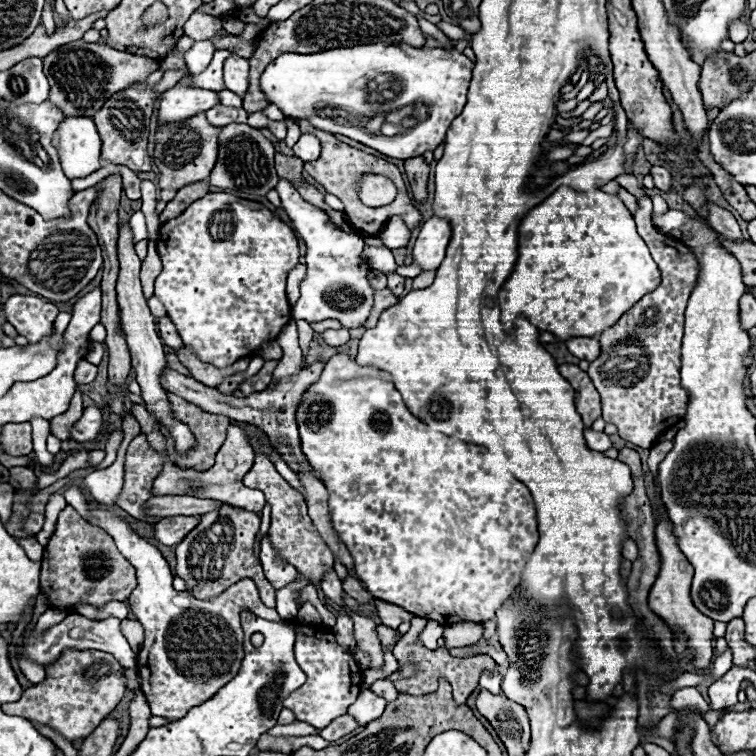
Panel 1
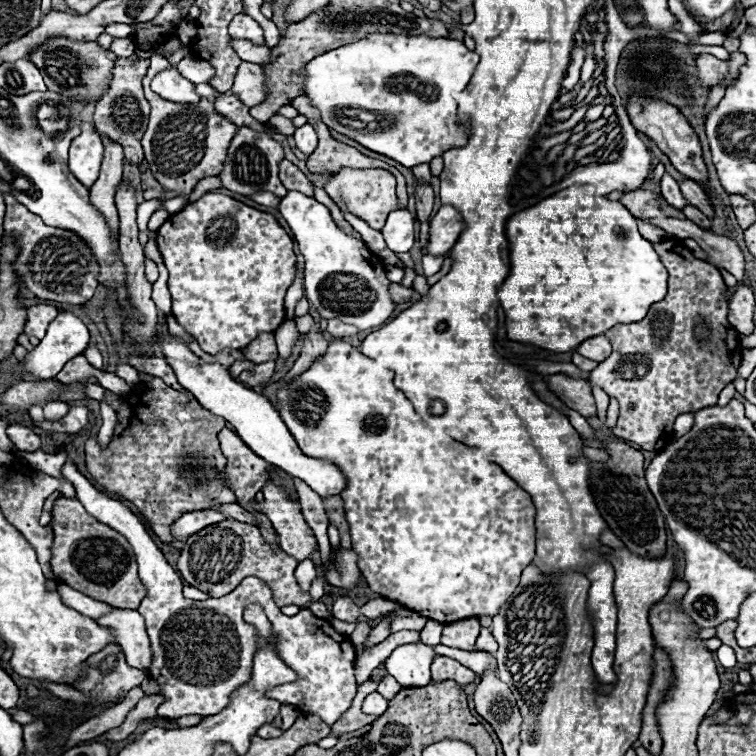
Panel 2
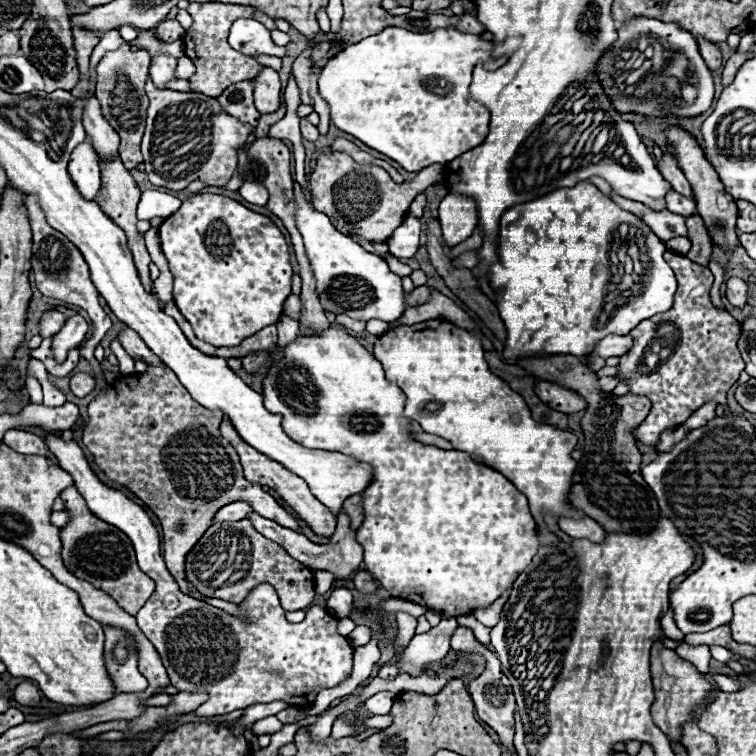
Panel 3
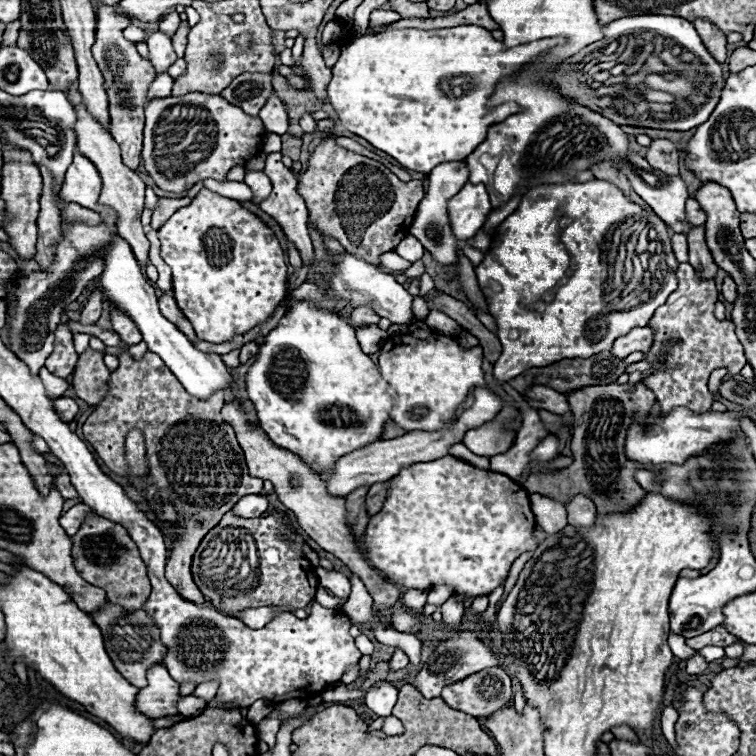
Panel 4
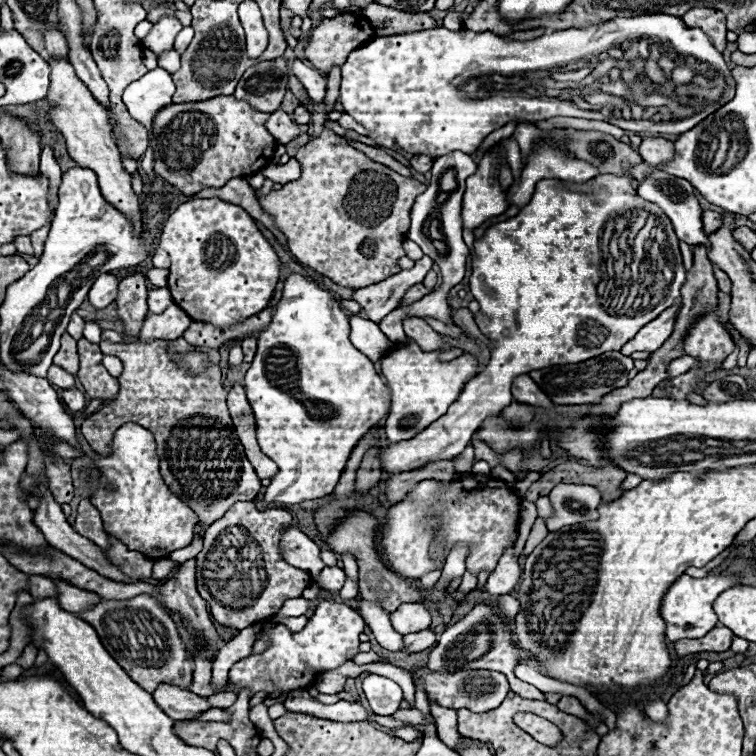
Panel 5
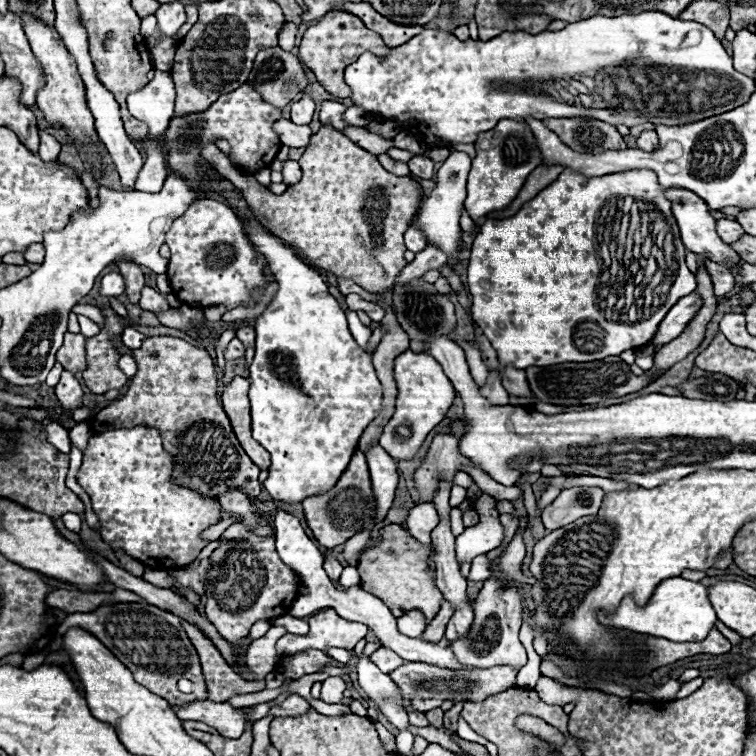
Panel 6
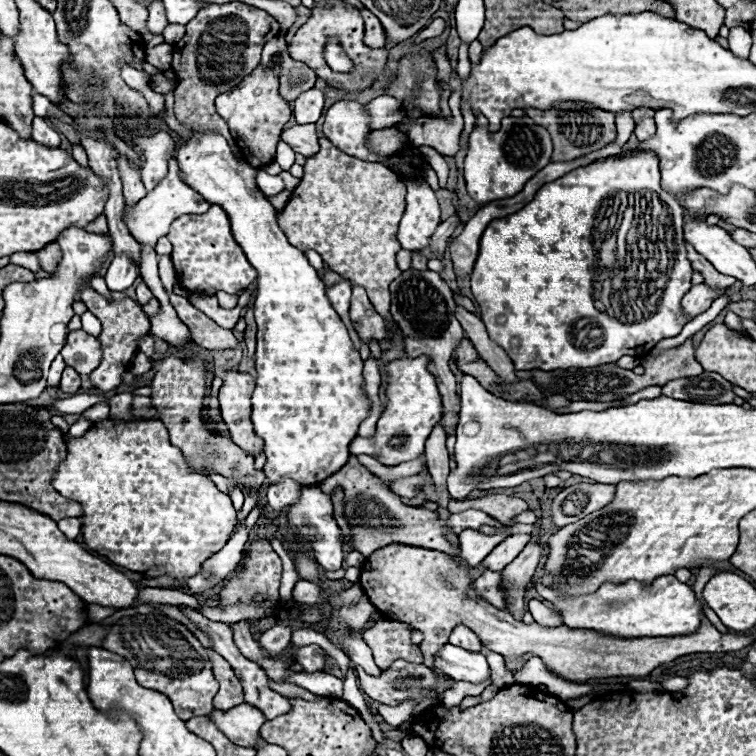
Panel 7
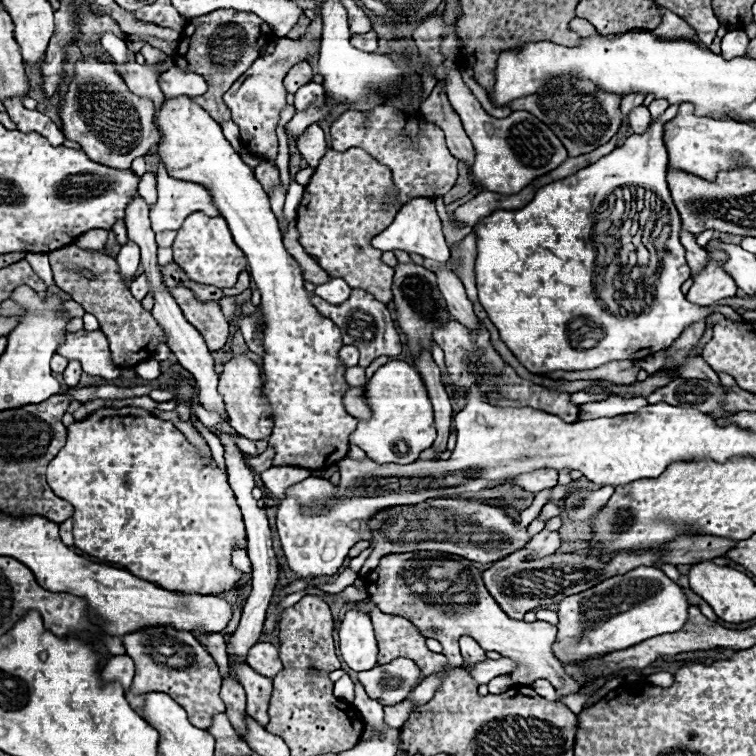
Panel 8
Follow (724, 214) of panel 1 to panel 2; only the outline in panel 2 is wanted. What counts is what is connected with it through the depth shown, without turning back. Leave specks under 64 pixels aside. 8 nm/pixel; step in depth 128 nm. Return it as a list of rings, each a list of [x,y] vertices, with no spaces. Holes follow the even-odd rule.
[[[684,180],[684,182],[680,182],[680,190],[682,190],[684,198],[686,198],[690,204],[694,204],[696,208],[700,208],[710,220],[714,220],[714,216],[716,216],[714,206],[710,204],[708,196],[704,194],[704,190],[702,190],[696,182],[692,182],[692,180]]]

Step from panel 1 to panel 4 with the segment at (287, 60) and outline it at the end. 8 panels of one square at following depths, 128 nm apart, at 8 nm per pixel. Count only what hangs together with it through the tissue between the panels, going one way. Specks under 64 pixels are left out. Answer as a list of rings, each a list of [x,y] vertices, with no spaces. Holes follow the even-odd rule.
[[[480,26],[364,34],[342,46],[326,92],[346,130],[396,158],[402,168],[428,174],[438,164],[464,160],[486,140],[490,124],[520,110],[512,102],[488,110],[486,100],[502,76],[534,62],[554,44],[558,40],[504,48]]]

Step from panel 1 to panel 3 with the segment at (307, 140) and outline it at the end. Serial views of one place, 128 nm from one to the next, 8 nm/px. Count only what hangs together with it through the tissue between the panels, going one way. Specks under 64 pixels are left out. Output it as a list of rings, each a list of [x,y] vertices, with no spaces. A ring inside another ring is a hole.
[[[306,120],[300,122],[300,132],[302,132],[302,138],[308,140],[308,142],[316,142],[318,136],[320,136],[318,130],[316,130],[316,126],[310,124],[310,122],[306,122]]]

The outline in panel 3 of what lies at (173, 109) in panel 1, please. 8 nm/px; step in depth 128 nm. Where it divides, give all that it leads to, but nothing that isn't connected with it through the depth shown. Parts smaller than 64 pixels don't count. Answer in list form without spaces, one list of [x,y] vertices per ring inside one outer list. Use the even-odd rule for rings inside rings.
[[[160,54],[160,56],[154,56],[154,58],[152,58],[150,76],[152,76],[152,82],[154,82],[156,88],[164,90],[166,84],[176,78],[174,72],[176,72],[176,60],[174,60],[172,56]]]

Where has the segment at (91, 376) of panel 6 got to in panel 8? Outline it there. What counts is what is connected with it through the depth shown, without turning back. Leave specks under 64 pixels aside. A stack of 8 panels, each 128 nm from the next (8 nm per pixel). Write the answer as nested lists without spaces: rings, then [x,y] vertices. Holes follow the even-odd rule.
[[[70,244],[66,248],[58,248],[58,250],[50,252],[50,264],[52,264],[52,272],[54,272],[54,282],[64,292],[68,292],[72,296],[72,300],[82,304],[82,308],[86,312],[90,312],[98,318],[100,330],[106,334],[106,338],[110,342],[114,366],[118,366],[122,370],[132,368],[134,364],[150,358],[152,350],[144,350],[148,344],[164,342],[162,328],[158,328],[152,314],[146,312],[138,300],[132,298],[130,290],[118,276],[118,266],[116,266],[114,258],[110,258],[98,250],[82,250],[76,244]],[[76,266],[88,268],[96,278],[94,280],[82,278],[76,272]]]

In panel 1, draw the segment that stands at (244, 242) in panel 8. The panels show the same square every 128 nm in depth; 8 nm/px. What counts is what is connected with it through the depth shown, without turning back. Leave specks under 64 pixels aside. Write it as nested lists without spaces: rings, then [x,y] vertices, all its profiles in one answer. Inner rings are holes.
[[[336,354],[332,360],[326,362],[322,376],[316,384],[310,386],[306,396],[302,396],[302,406],[298,406],[296,412],[300,438],[302,438],[302,450],[308,462],[316,472],[320,472],[322,482],[328,490],[328,508],[330,508],[330,522],[332,528],[338,532],[340,540],[346,544],[354,558],[354,572],[360,582],[364,582],[366,590],[384,602],[402,606],[404,610],[412,612],[414,616],[436,620],[442,626],[452,626],[458,622],[488,622],[496,616],[496,610],[502,608],[506,598],[510,596],[514,584],[518,584],[518,576],[530,558],[530,552],[534,550],[538,542],[538,530],[536,530],[536,508],[532,502],[532,496],[528,488],[518,482],[512,476],[496,476],[492,474],[490,466],[484,464],[484,456],[478,454],[478,446],[448,438],[440,432],[430,430],[426,424],[422,424],[416,416],[410,414],[406,408],[402,396],[394,388],[392,376],[370,368],[370,366],[358,366],[352,358],[346,354]],[[168,516],[154,524],[152,538],[166,546],[174,546],[186,532],[190,532],[190,528],[194,528],[194,524],[198,524],[198,516]]]

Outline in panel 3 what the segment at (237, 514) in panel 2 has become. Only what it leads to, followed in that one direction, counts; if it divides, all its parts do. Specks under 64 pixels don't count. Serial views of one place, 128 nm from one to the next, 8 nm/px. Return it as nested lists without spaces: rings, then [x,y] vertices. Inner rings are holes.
[[[250,512],[246,518],[250,518],[250,522],[254,524],[254,528],[264,534],[266,538],[282,544],[282,548],[286,548],[286,552],[290,552],[290,556],[294,556],[298,562],[306,564],[308,568],[312,570],[328,570],[332,572],[336,578],[340,580],[346,580],[350,574],[358,572],[362,568],[362,546],[354,540],[354,530],[350,530],[350,520],[344,512],[340,512],[338,516],[338,524],[336,524],[336,532],[330,536],[328,544],[314,544],[310,542],[304,534],[298,534],[290,528],[284,528],[280,524],[276,524],[274,520],[268,520],[268,518],[262,518],[258,516],[256,512]]]

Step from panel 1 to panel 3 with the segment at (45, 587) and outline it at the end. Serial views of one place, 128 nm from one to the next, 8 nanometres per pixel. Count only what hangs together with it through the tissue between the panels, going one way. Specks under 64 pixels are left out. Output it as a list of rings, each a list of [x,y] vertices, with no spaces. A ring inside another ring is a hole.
[[[74,486],[66,488],[60,494],[60,498],[64,500],[64,510],[70,514],[68,524],[64,528],[60,528],[64,566],[74,576],[78,576],[78,578],[90,582],[92,586],[104,590],[106,594],[110,594],[118,602],[118,606],[122,606],[126,612],[136,614],[142,608],[142,604],[148,600],[148,596],[154,592],[154,582],[138,568],[136,554],[134,554],[134,548],[132,548],[128,536],[124,536],[124,532],[114,528],[112,524],[98,520],[86,508],[86,502],[82,500],[82,496],[76,492]]]

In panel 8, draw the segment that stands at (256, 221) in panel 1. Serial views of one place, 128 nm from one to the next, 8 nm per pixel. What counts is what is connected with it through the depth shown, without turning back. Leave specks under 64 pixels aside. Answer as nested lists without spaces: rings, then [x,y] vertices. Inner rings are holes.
[[[202,212],[190,214],[184,224],[176,230],[174,240],[174,262],[188,274],[192,282],[208,284],[216,288],[232,288],[238,280],[238,274],[248,270],[248,262],[242,250],[234,244],[228,224],[222,216],[206,216]]]

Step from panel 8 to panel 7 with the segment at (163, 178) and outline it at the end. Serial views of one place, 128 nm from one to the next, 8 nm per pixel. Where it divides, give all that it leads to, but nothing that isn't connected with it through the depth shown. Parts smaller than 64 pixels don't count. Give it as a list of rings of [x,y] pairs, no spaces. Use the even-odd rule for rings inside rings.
[[[160,44],[156,48],[146,50],[146,62],[156,66],[160,72],[170,68],[170,60],[172,60],[172,46],[170,44]],[[175,152],[170,157],[170,168],[166,178],[152,190],[148,192],[148,196],[144,196],[142,200],[138,200],[134,206],[124,206],[122,210],[122,220],[126,224],[126,228],[130,230],[130,234],[134,236],[134,240],[138,240],[140,244],[146,244],[150,248],[156,246],[158,238],[166,236],[170,224],[182,216],[182,214],[204,214],[210,208],[210,204],[192,188],[188,186],[182,178],[180,178],[180,170],[176,164]]]

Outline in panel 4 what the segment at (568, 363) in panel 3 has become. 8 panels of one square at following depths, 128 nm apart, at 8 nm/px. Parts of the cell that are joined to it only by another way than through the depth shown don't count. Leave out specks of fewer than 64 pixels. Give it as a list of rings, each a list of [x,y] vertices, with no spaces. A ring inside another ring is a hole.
[[[596,384],[578,388],[566,394],[570,406],[574,410],[574,432],[572,432],[572,446],[574,446],[574,462],[560,472],[552,474],[534,474],[526,480],[524,488],[528,494],[544,494],[560,504],[568,504],[574,496],[584,494],[588,496],[598,516],[616,514],[616,512],[630,512],[634,510],[644,498],[646,490],[636,482],[634,472],[636,464],[628,460],[624,452],[626,436],[632,422],[642,424],[650,414],[656,398],[654,394],[642,384]]]

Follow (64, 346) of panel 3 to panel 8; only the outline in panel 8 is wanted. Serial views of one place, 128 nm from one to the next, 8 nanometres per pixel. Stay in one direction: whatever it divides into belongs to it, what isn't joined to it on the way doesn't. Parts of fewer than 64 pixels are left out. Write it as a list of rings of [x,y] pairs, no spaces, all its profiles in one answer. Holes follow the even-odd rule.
[[[134,242],[124,244],[116,256],[116,262],[118,262],[118,274],[122,274],[120,278],[132,280],[138,270],[138,264],[140,264],[140,248]]]

